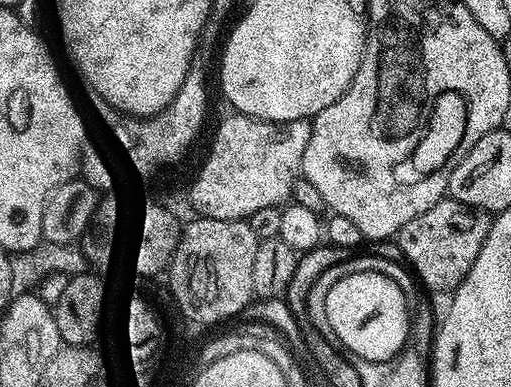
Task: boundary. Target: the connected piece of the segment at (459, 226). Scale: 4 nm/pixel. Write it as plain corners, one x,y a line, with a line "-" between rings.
446,198
435,202
435,206
419,214
419,218
411,218
411,222
407,222
407,226
403,226
397,233
395,243
409,259
408,267
422,285
425,283
433,292
449,294
459,287
469,273
487,238
490,223
490,213
483,212
480,208
469,208
463,202

